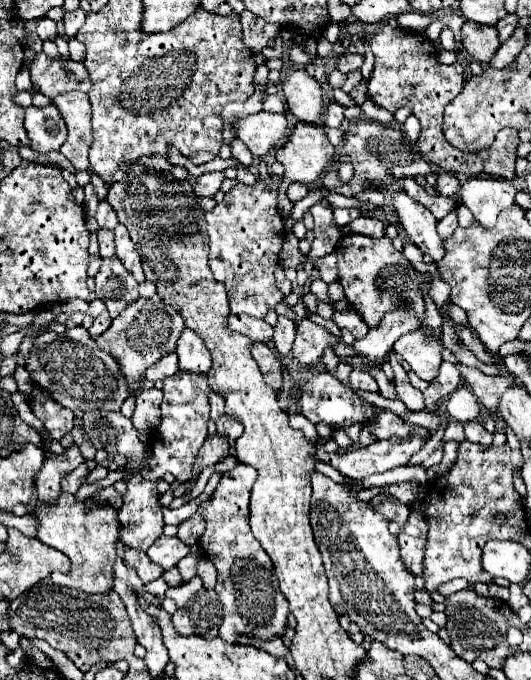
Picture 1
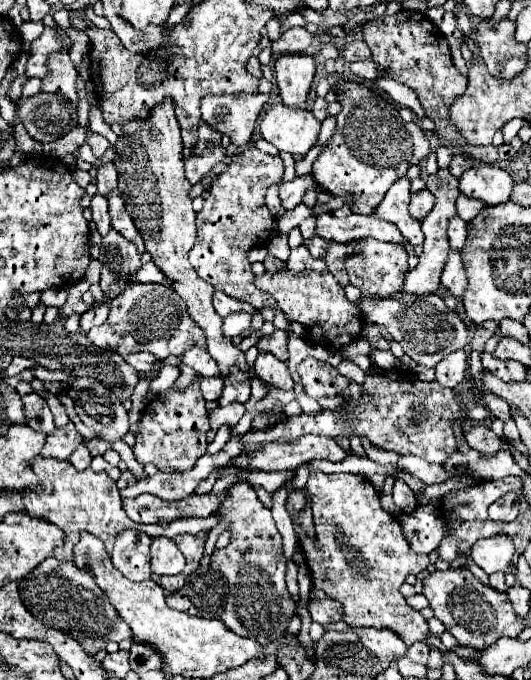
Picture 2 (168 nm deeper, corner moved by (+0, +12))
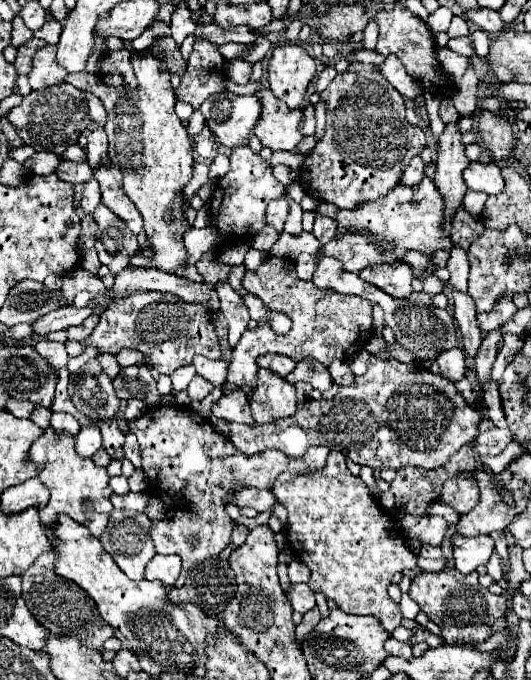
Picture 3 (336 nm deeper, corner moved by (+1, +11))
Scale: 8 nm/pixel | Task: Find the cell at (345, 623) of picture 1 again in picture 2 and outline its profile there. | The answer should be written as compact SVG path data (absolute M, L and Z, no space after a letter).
M314 592L314 600L310 600L308 610L312 620L318 624L342 622L342 606L336 604L336 600L330 600L328 596L322 596L316 600L316 592Z

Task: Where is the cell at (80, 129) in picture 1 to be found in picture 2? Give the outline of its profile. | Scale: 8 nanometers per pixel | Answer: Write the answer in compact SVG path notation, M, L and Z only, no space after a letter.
M52 54L48 58L48 68L50 68L48 76L42 78L42 90L66 96L66 100L70 100L74 108L78 108L80 106L80 96L76 90L78 72L68 54Z

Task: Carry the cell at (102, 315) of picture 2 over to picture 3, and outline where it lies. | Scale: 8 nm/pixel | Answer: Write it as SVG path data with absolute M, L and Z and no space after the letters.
M97 315L87 317L79 327L69 327L69 329L65 329L65 331L67 331L67 339L69 339L69 341L83 341L83 339L87 339L87 337L93 333L93 329L97 327L97 323L99 323L99 317L97 317Z

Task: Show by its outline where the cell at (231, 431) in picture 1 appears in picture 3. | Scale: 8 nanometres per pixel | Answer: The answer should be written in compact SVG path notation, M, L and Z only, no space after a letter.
M267 255L257 271L247 269L245 277L241 279L241 285L249 293L257 295L267 309L283 311L293 321L293 327L287 335L277 335L267 319L259 319L255 329L247 329L243 333L239 345L233 349L233 361L229 365L227 383L223 387L223 393L227 395L243 385L255 389L255 379L259 371L255 359L265 353L287 353L293 361L317 359L319 363L329 367L331 361L335 359L347 361L351 355L359 353L365 347L365 341L369 341L371 337L373 327L371 301L365 301L363 297L333 293L331 289L321 291L313 285L313 281L301 281L297 277L295 263L289 261L291 259Z

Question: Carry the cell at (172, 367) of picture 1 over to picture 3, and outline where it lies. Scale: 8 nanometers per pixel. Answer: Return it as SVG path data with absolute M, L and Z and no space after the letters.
M121 349L117 355L115 355L119 367L127 367L127 365L135 365L137 361L143 361L143 353L135 351L135 349Z

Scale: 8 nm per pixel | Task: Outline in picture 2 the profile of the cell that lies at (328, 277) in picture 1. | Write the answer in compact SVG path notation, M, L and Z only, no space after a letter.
M314 236L314 238L305 241L305 246L314 258L322 258L322 254L326 252L326 248L330 246L330 240L324 240L320 236Z

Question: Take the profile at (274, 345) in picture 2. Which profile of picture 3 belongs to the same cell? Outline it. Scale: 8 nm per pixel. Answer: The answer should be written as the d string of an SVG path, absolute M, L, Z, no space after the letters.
M267 353L257 359L257 365L263 369L269 369L281 377L289 375L295 369L295 361L289 359L287 355L277 355L277 353Z

